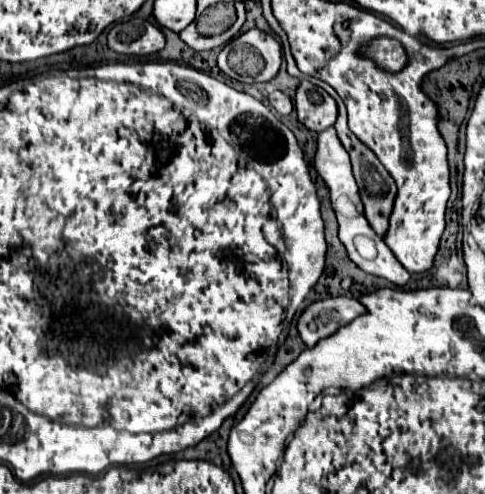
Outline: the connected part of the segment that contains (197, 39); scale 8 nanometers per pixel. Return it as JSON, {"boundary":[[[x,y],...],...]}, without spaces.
{"boundary":[[[239,18],[233,28],[229,28],[229,30],[223,32],[223,34],[217,34],[217,36],[203,36],[203,34],[199,34],[199,32],[197,32],[197,22],[191,22],[179,36],[181,36],[183,42],[187,42],[187,44],[189,44],[193,50],[197,50],[197,52],[201,52],[201,50],[211,50],[211,48],[215,48],[215,46],[223,46],[225,42],[229,42],[229,40],[241,30],[243,22],[245,22],[245,20]]]}

